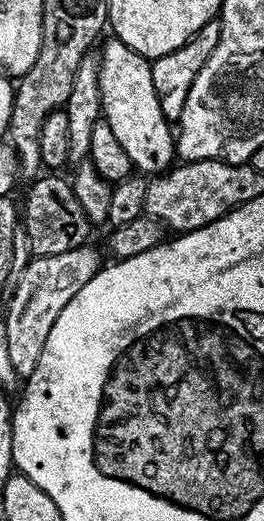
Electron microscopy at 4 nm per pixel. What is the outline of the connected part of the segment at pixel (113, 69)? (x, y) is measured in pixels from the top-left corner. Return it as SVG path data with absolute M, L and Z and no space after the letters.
M109 39L100 54L100 108L102 119L114 131L114 139L130 155L133 166L141 174L164 173L173 164L174 129L162 115L158 95L154 91L152 66L149 58L138 55L126 43Z

